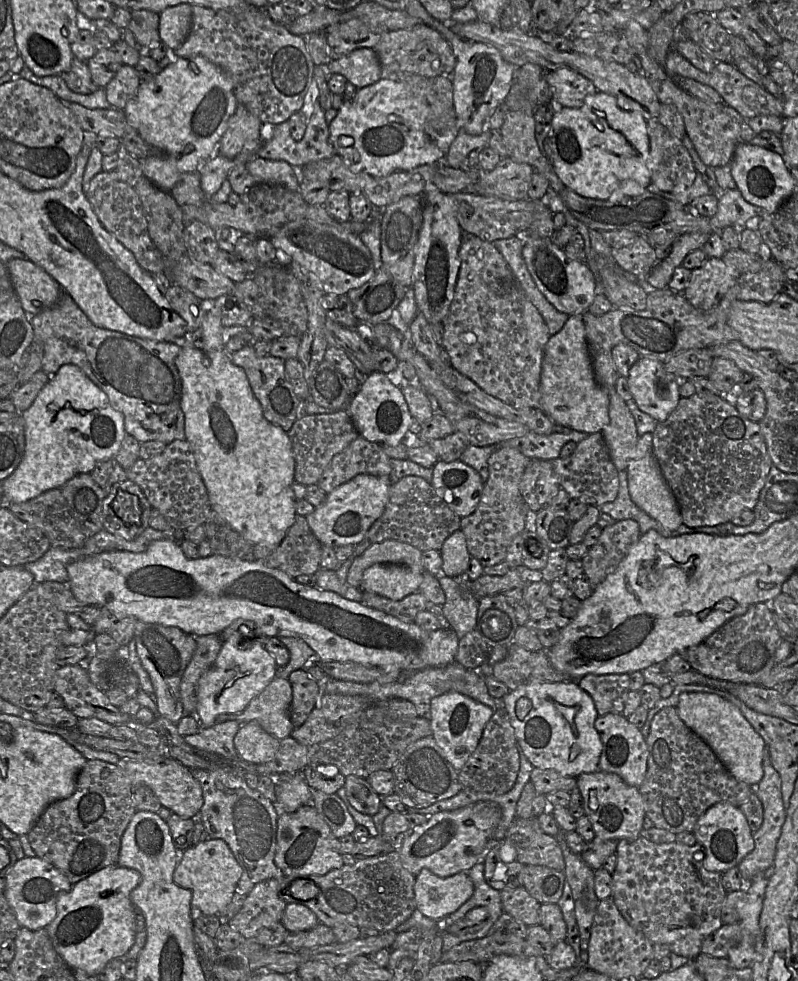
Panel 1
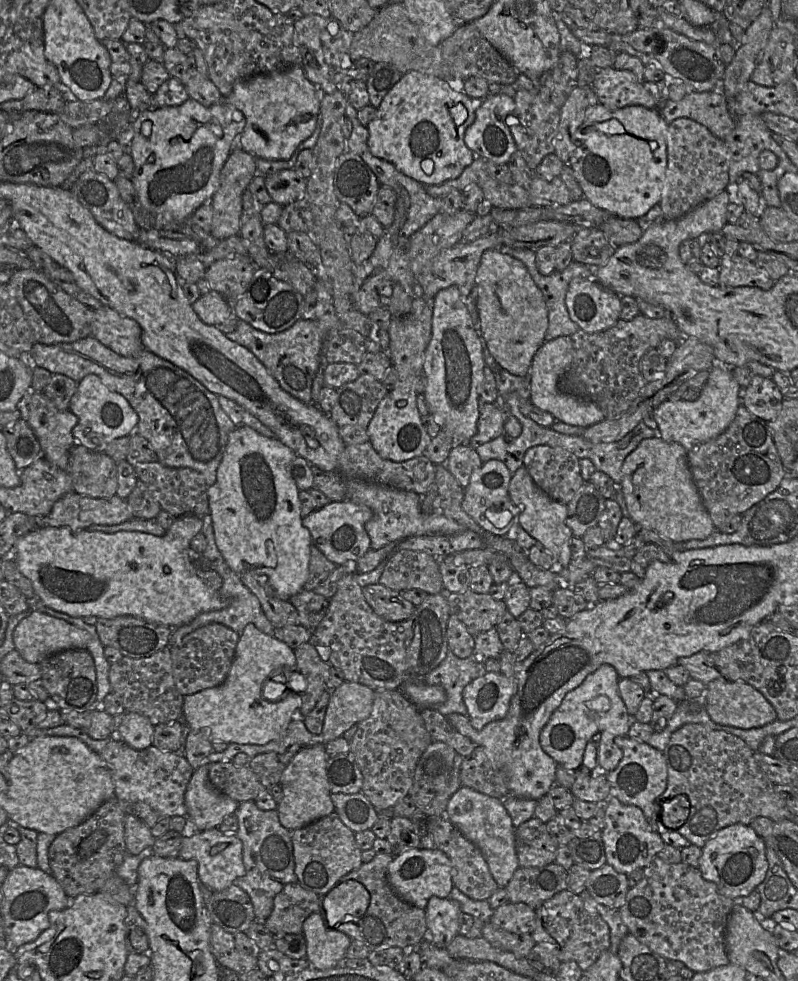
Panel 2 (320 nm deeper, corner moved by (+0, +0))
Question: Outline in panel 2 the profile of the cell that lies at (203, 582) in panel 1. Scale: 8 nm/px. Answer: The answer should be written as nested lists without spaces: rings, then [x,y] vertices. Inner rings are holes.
[[[195,515],[177,518],[162,536],[137,531],[106,533],[38,524],[16,542],[10,557],[19,571],[32,582],[37,601],[53,610],[72,617],[93,615],[111,619],[133,616],[177,628],[188,624],[200,613],[220,610],[227,604],[219,592],[211,590],[204,583],[205,571],[197,569],[195,560],[189,557],[191,541],[202,532],[202,528],[202,519]]]

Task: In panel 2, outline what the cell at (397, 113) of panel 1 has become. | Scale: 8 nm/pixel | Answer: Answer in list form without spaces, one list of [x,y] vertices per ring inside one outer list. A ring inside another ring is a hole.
[[[419,71],[406,72],[383,98],[375,117],[366,126],[369,150],[425,186],[456,179],[475,160],[463,138],[475,120],[477,108],[475,99],[454,90],[447,81]]]

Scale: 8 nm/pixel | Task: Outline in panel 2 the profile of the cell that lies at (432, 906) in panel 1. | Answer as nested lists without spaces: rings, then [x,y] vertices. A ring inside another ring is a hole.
[[[433,896],[426,906],[426,940],[439,948],[446,948],[459,934],[462,910],[459,902],[451,898]]]

